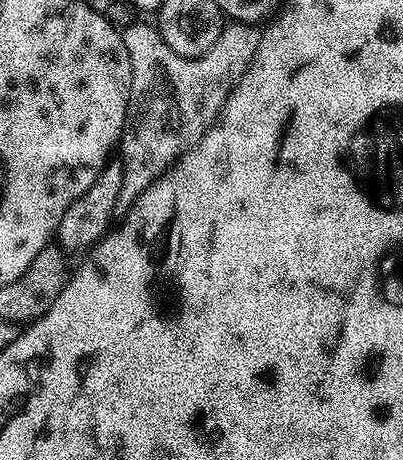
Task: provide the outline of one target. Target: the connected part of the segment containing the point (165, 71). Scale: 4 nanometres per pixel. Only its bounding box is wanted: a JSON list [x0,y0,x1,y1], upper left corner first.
[115,21,261,215]

